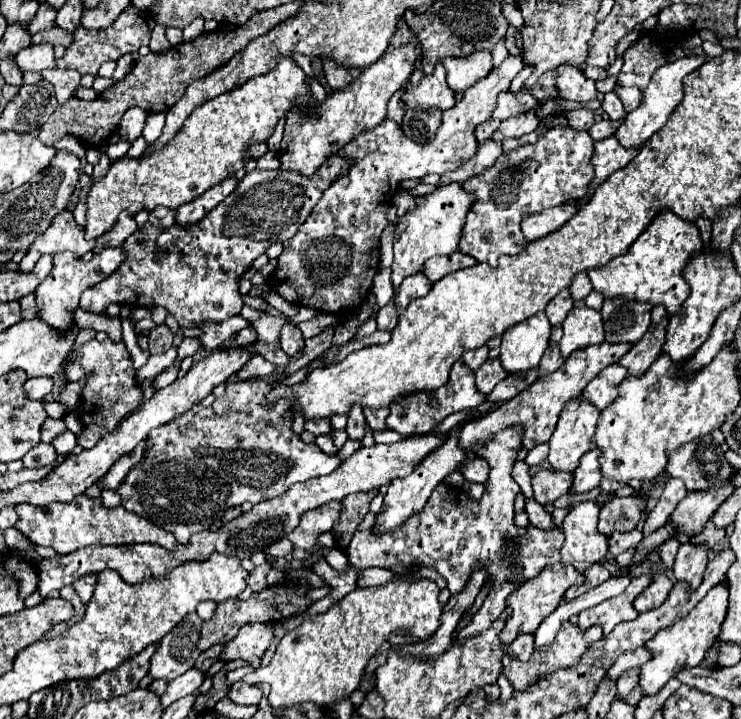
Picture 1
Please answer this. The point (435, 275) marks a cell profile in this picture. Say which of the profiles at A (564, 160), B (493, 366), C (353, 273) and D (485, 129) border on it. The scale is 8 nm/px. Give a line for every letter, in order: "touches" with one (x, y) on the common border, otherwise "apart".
A: touches (468, 255)
B: apart
C: apart
D: apart

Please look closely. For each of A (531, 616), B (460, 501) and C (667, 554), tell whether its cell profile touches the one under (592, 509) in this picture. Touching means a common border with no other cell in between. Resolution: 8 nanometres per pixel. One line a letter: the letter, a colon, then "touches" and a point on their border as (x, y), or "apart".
A: touches (572, 565)
B: touches (562, 543)
C: apart

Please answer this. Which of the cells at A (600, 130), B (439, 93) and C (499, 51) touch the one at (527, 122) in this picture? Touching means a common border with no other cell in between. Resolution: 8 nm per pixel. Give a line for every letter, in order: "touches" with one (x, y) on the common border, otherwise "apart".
A: apart
B: apart
C: apart

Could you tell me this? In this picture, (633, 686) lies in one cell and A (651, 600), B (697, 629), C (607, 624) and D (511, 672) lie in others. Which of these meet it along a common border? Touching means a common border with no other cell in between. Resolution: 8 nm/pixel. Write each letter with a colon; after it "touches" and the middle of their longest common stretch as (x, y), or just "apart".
A: apart
B: touches (639, 682)
C: apart
D: apart

